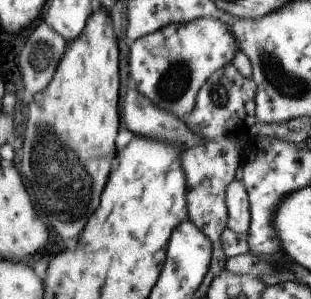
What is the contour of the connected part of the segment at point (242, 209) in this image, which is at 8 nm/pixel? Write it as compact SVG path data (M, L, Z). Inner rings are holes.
M232 180L225 189L227 220L225 227L237 234L246 234L249 226L249 203L243 183Z

